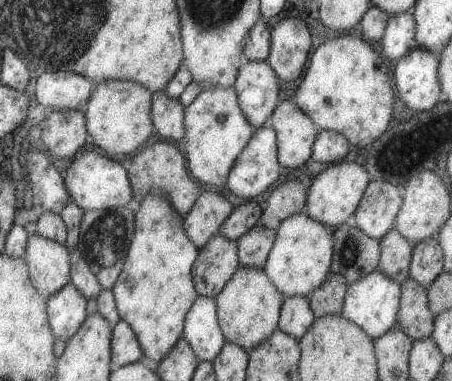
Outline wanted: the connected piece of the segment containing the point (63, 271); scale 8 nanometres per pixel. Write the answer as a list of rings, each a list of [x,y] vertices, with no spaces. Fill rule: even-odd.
[[[37,233],[28,237],[23,257],[35,289],[47,299],[70,281],[70,251]]]

